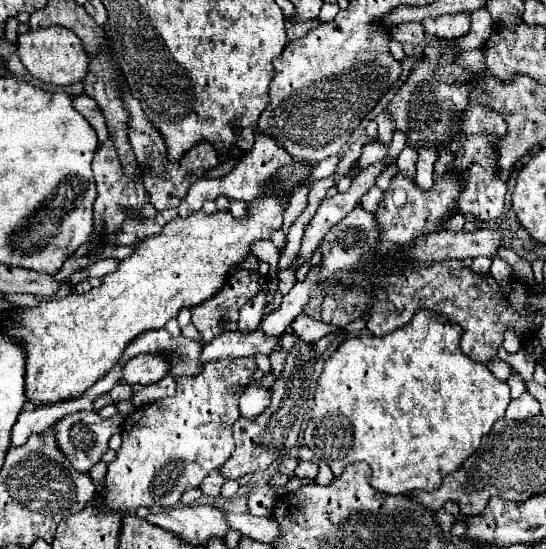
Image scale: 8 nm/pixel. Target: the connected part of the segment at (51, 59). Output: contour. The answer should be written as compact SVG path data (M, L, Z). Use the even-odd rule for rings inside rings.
M49 26L43 30L29 30L19 36L19 58L23 66L29 70L29 74L37 80L41 80L47 86L71 86L87 76L89 60L83 50L83 44L75 32L61 28L61 26Z

